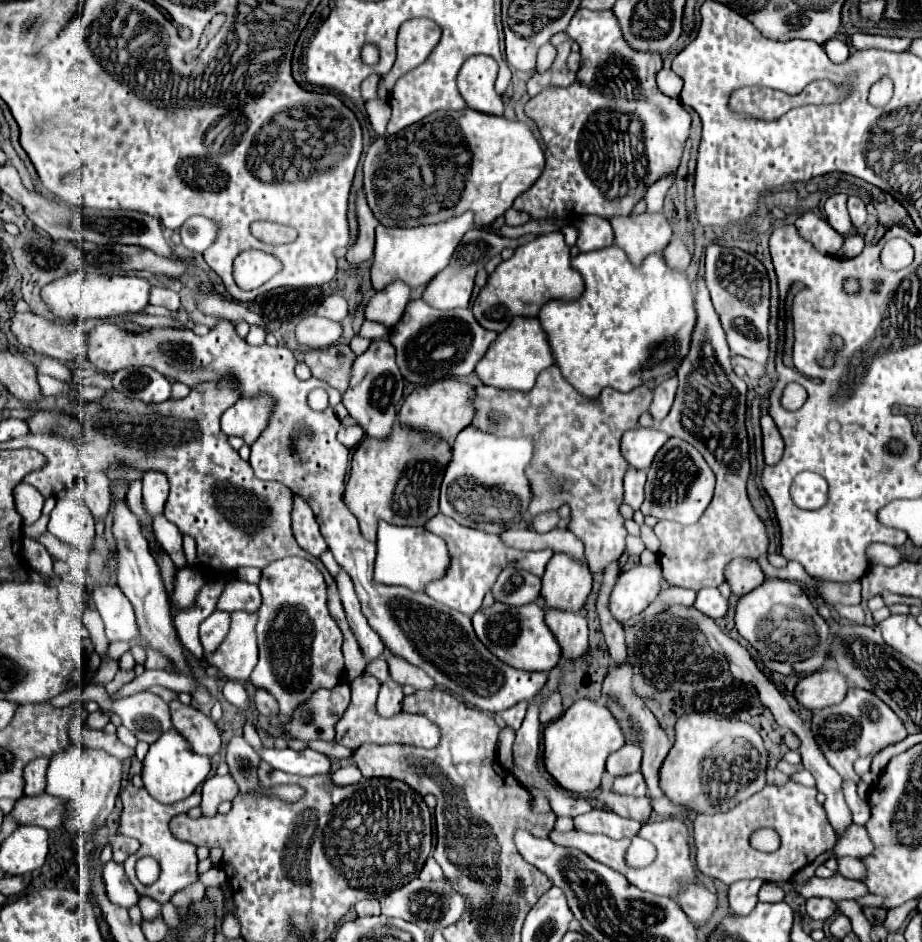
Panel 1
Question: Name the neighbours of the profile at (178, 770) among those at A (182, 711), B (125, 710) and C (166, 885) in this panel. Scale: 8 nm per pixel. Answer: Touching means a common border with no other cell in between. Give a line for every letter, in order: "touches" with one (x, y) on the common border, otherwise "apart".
A: touches (188, 744)
B: touches (160, 736)
C: touches (167, 803)

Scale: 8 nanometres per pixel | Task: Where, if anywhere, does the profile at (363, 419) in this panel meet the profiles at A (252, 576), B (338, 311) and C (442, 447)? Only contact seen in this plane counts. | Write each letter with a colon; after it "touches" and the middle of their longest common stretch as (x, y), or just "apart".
A: apart
B: apart
C: touches (382, 439)

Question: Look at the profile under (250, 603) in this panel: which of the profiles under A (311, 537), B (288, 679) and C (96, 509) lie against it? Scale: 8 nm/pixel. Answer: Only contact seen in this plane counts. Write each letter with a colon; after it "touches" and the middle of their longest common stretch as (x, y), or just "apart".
A: apart
B: touches (260, 597)
C: apart

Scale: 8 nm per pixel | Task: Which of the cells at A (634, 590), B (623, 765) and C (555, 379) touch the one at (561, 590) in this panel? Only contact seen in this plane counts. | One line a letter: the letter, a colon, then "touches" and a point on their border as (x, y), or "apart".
A: apart
B: apart
C: touches (589, 569)

